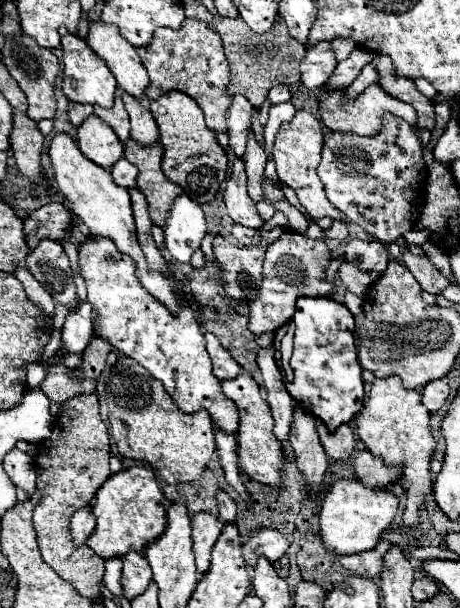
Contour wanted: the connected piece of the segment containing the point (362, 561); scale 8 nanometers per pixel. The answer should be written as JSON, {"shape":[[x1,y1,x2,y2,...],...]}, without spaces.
{"shape":[[378,542,376,548,368,550,368,552,360,552,360,554,348,554,348,556,340,556,340,564,350,570,352,574,364,574,370,578,376,578,382,572,382,554,386,554,386,550,390,550,390,542]]}

